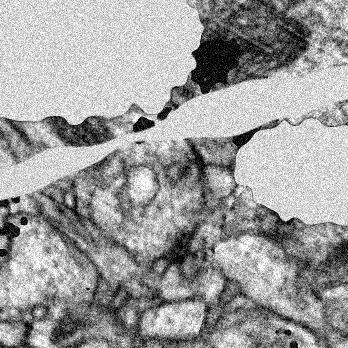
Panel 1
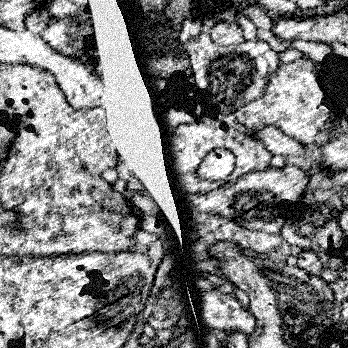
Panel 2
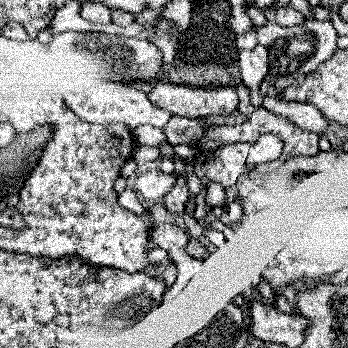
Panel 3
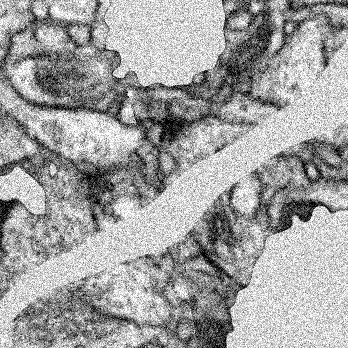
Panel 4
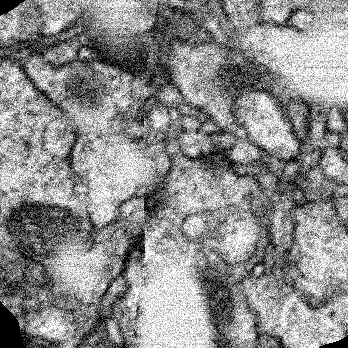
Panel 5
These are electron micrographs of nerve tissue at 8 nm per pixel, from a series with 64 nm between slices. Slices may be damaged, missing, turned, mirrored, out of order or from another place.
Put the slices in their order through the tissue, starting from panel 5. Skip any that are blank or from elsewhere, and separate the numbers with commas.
5, 1, 4, 3, 2

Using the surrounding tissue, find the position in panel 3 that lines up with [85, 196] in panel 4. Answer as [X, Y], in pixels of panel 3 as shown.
[106, 167]

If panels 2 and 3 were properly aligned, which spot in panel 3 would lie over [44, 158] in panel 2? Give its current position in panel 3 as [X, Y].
[57, 175]

